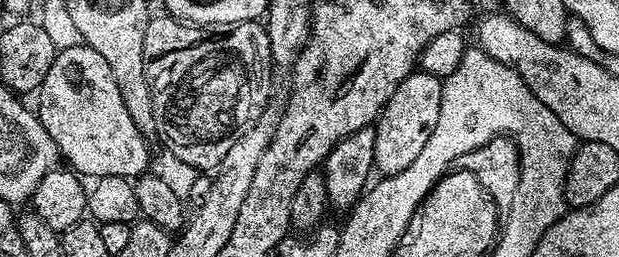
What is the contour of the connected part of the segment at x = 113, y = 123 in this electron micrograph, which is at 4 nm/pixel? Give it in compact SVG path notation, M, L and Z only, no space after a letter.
M80 43L58 51L51 62L51 70L47 70L47 78L43 78L39 89L40 96L41 101L35 105L37 119L40 120L43 130L51 134L58 153L72 171L85 178L136 178L148 169L145 168L149 164L149 148L145 145L145 136L131 118L127 106L123 106L123 96L119 94L119 86L115 86L111 66L103 59L103 54L99 54L99 50L87 48L84 43Z

